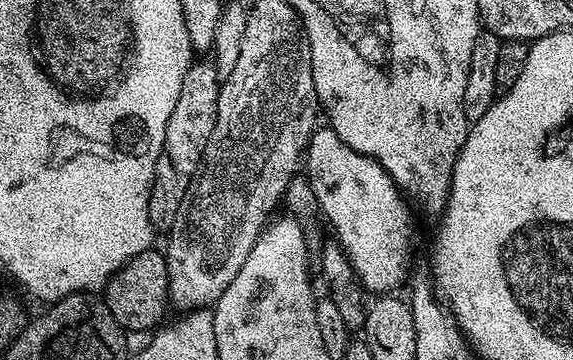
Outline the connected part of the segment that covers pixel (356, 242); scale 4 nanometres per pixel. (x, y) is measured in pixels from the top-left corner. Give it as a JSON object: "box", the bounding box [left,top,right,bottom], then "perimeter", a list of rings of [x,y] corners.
{"box":[303,126,409,294],"perimeter":[[[321,126],[309,139],[309,147],[303,157],[303,172],[317,199],[316,207],[329,219],[331,227],[337,231],[336,243],[347,254],[355,270],[362,289],[369,294],[389,294],[405,276],[409,268],[409,212],[405,209],[406,197],[393,179],[375,163],[370,156],[359,154],[347,146],[328,126]]]}

